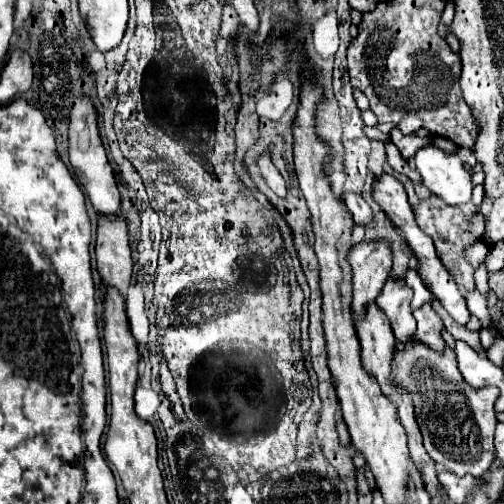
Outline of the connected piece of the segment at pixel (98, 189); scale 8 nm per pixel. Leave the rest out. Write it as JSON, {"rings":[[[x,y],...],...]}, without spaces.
{"rings":[[[76,99],[70,111],[70,163],[78,183],[86,189],[94,209],[102,215],[116,215],[120,217],[120,193],[112,175],[112,167],[106,159],[104,145],[100,141],[94,105],[88,99]]]}

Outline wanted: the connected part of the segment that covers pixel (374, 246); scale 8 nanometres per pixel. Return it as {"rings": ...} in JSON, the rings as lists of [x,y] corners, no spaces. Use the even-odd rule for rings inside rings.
{"rings":[[[386,241],[356,243],[348,255],[352,267],[352,315],[358,321],[368,303],[380,295],[392,269],[392,253]]]}

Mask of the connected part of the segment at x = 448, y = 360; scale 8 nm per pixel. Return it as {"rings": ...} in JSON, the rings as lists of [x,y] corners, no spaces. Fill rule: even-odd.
{"rings":[[[410,343],[408,349],[396,351],[392,363],[392,379],[396,385],[408,387],[414,399],[416,421],[424,435],[424,447],[438,467],[456,473],[458,477],[470,473],[482,477],[482,473],[494,461],[494,401],[498,399],[496,387],[472,389],[464,383],[452,349],[436,353],[422,343]]]}

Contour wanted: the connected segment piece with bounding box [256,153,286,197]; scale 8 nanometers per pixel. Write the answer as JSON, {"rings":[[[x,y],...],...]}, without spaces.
{"rings":[[[262,153],[262,155],[258,157],[256,165],[258,165],[260,175],[264,177],[266,185],[268,185],[268,187],[278,195],[278,197],[284,197],[284,195],[286,195],[286,183],[284,183],[284,179],[282,179],[280,171],[276,169],[276,165],[272,163],[270,153]]]}

